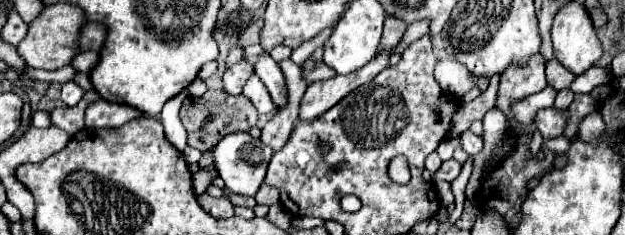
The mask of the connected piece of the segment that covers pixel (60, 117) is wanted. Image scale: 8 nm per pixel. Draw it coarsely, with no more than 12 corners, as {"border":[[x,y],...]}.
{"border":[[87,91],[75,107],[57,107],[51,111],[53,125],[69,135],[77,135],[83,125],[87,101],[99,95]]}

